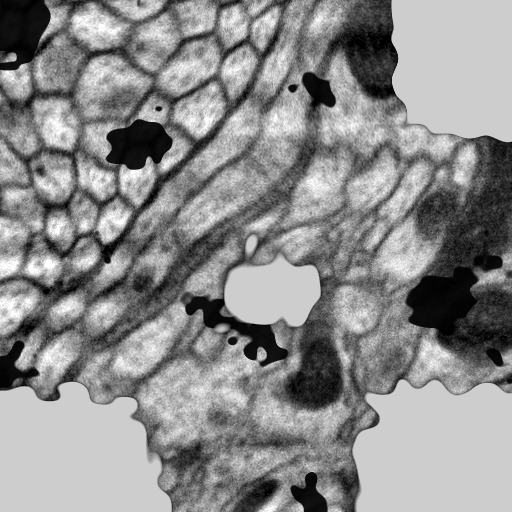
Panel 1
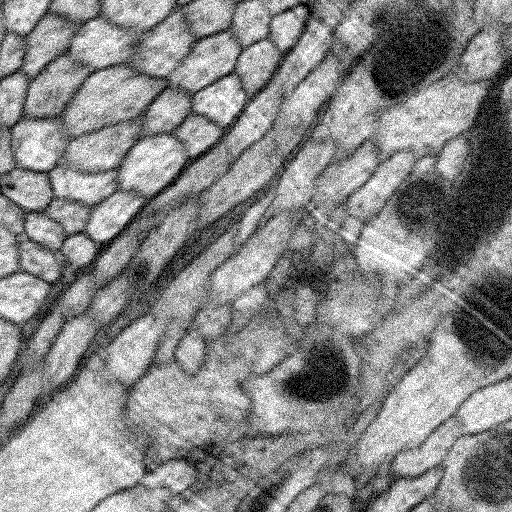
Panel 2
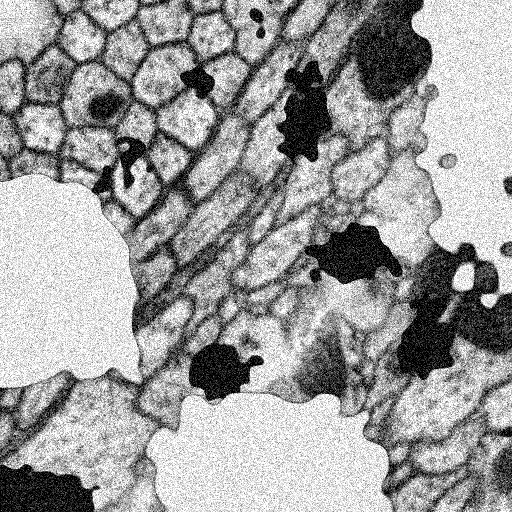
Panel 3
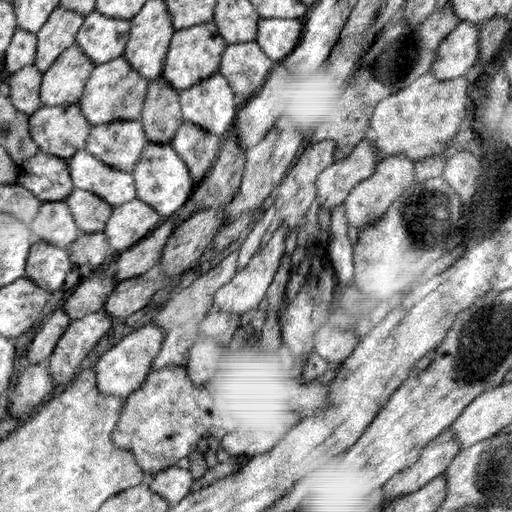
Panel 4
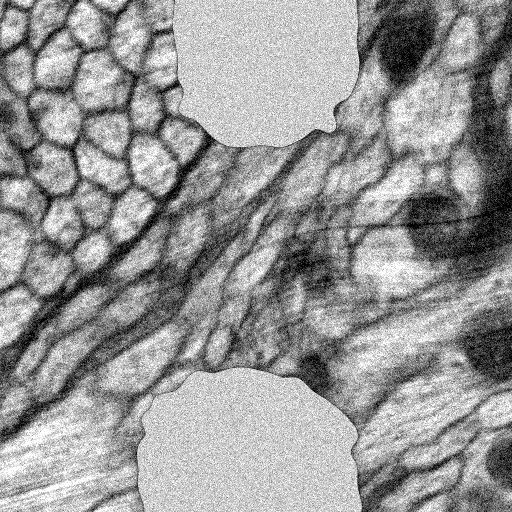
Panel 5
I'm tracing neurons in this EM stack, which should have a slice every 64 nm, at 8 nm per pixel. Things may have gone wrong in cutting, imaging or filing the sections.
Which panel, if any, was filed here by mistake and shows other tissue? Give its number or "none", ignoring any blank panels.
none

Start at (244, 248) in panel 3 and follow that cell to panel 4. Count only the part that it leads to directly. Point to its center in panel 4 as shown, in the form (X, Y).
(181, 319)

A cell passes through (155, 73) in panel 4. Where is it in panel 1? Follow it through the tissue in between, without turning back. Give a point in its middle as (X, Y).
(158, 39)

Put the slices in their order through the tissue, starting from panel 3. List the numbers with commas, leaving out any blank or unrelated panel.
3, 1, 2, 5, 4

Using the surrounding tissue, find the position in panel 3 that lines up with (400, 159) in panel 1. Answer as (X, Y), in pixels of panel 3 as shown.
(388, 152)

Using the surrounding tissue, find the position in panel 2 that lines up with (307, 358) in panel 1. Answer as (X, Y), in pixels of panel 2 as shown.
(308, 358)

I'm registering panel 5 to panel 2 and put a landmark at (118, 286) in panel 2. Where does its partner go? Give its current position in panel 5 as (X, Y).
(136, 294)

